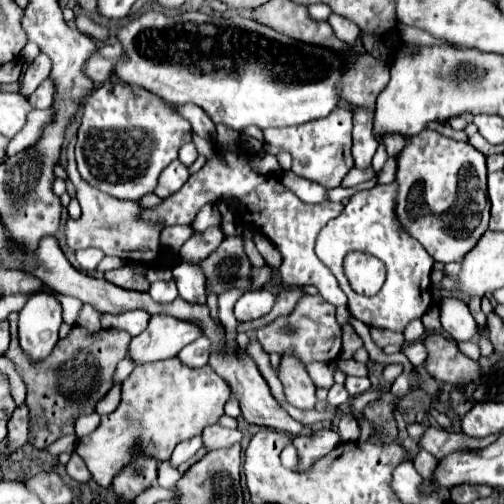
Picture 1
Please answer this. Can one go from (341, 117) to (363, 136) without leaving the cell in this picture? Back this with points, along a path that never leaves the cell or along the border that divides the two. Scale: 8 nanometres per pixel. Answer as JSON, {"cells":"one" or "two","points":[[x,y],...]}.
{"cells":"two","points":[[353,111],[352,156],[354,157],[355,165]]}

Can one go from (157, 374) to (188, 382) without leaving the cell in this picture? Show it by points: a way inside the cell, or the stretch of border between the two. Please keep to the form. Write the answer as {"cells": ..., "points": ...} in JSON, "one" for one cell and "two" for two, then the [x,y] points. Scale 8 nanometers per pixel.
{"cells":"one","points":[[182,387]]}

